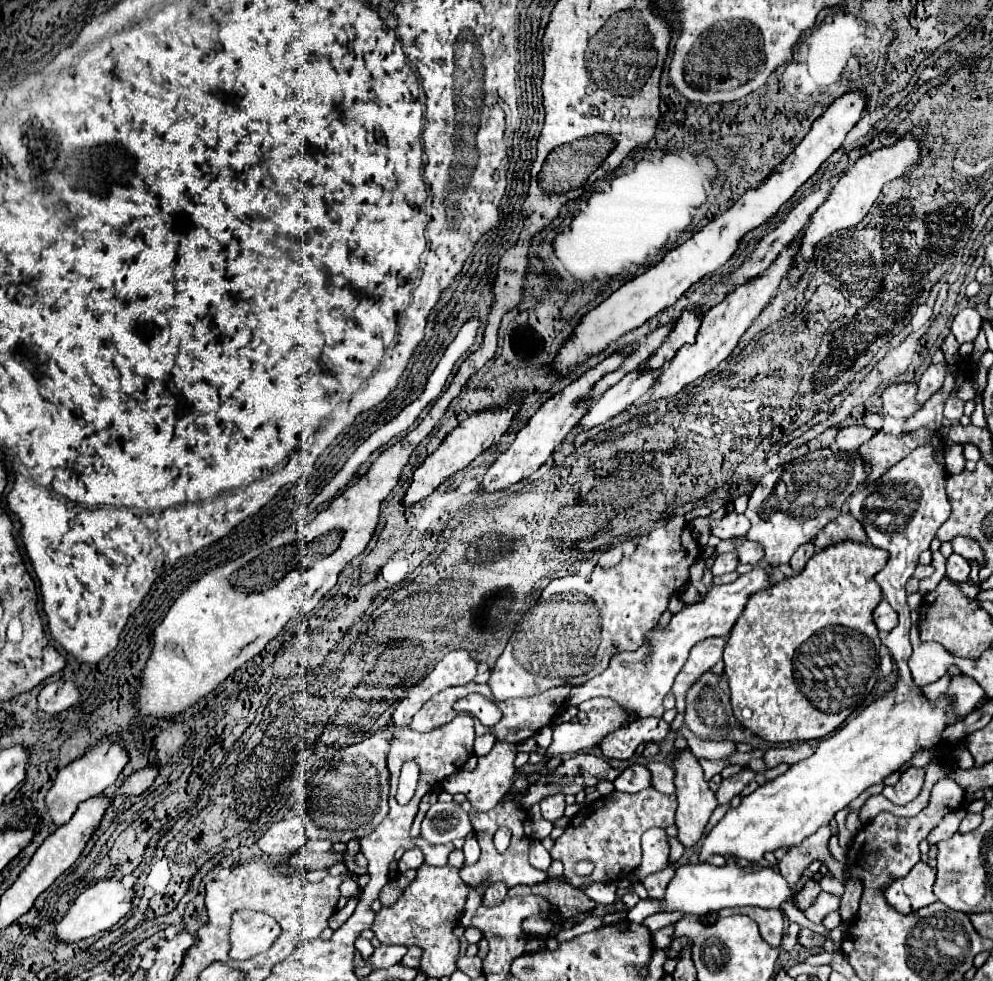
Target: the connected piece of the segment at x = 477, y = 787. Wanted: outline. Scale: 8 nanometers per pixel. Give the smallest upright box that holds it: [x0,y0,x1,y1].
[443,741,517,811]

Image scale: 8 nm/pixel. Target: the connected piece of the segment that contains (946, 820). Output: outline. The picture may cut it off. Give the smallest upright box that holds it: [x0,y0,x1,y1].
[927,809,967,845]

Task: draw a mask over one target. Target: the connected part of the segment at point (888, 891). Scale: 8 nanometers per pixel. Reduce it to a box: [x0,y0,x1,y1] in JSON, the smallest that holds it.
[883,861,937,915]

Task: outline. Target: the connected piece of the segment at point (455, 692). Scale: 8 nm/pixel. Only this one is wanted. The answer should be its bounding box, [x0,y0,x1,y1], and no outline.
[411,681,491,733]

